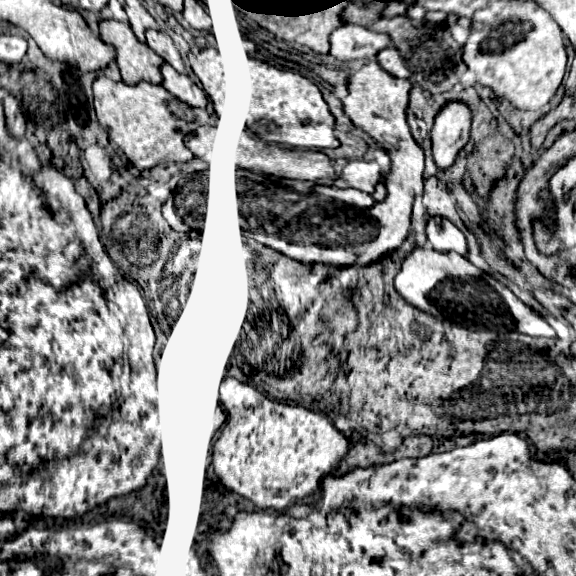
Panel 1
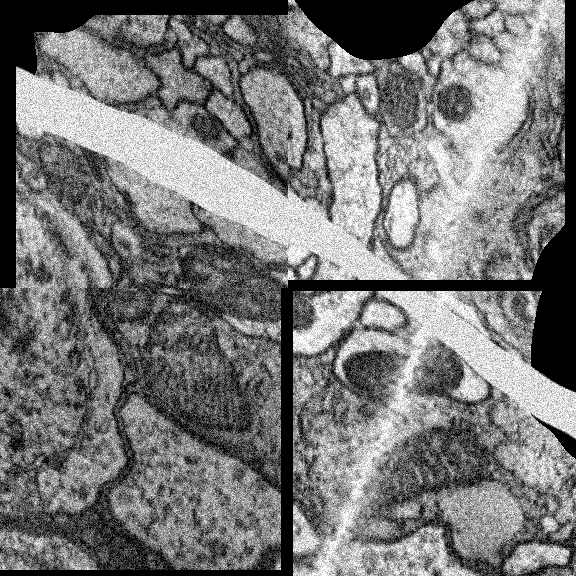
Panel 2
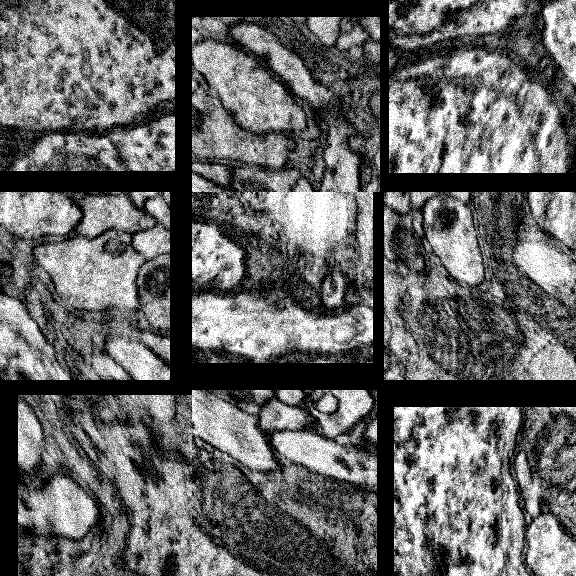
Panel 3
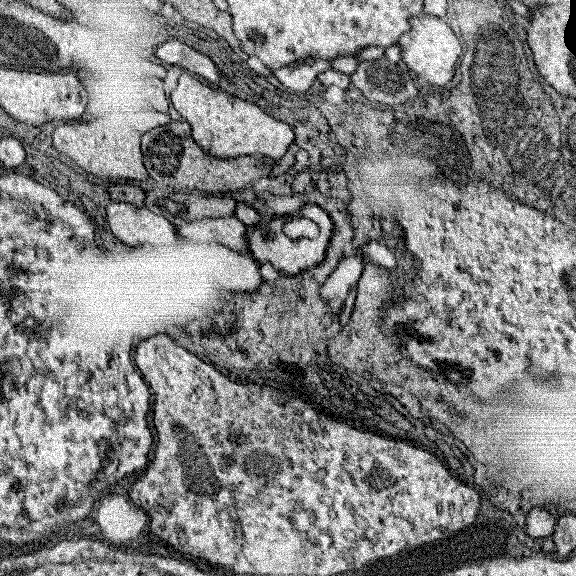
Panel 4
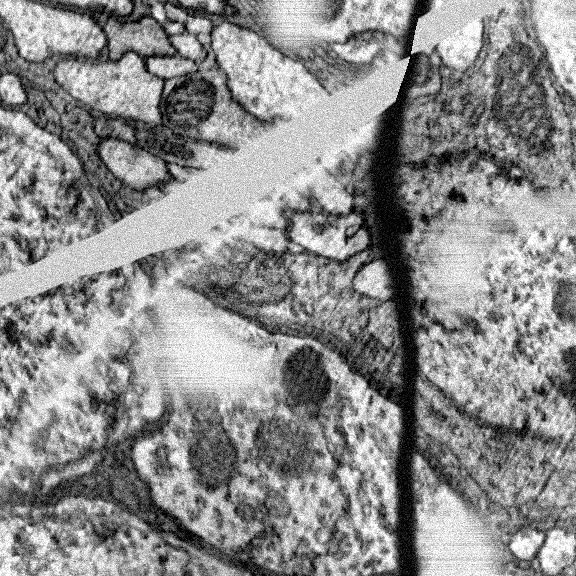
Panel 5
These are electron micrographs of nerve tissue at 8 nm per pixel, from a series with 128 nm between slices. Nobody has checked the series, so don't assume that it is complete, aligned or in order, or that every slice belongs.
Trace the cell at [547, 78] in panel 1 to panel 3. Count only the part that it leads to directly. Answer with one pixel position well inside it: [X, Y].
[450, 231]

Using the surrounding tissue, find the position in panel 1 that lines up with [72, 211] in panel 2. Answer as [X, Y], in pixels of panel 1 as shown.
[48, 157]

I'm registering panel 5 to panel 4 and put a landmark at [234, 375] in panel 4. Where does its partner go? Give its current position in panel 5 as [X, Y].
[266, 333]

